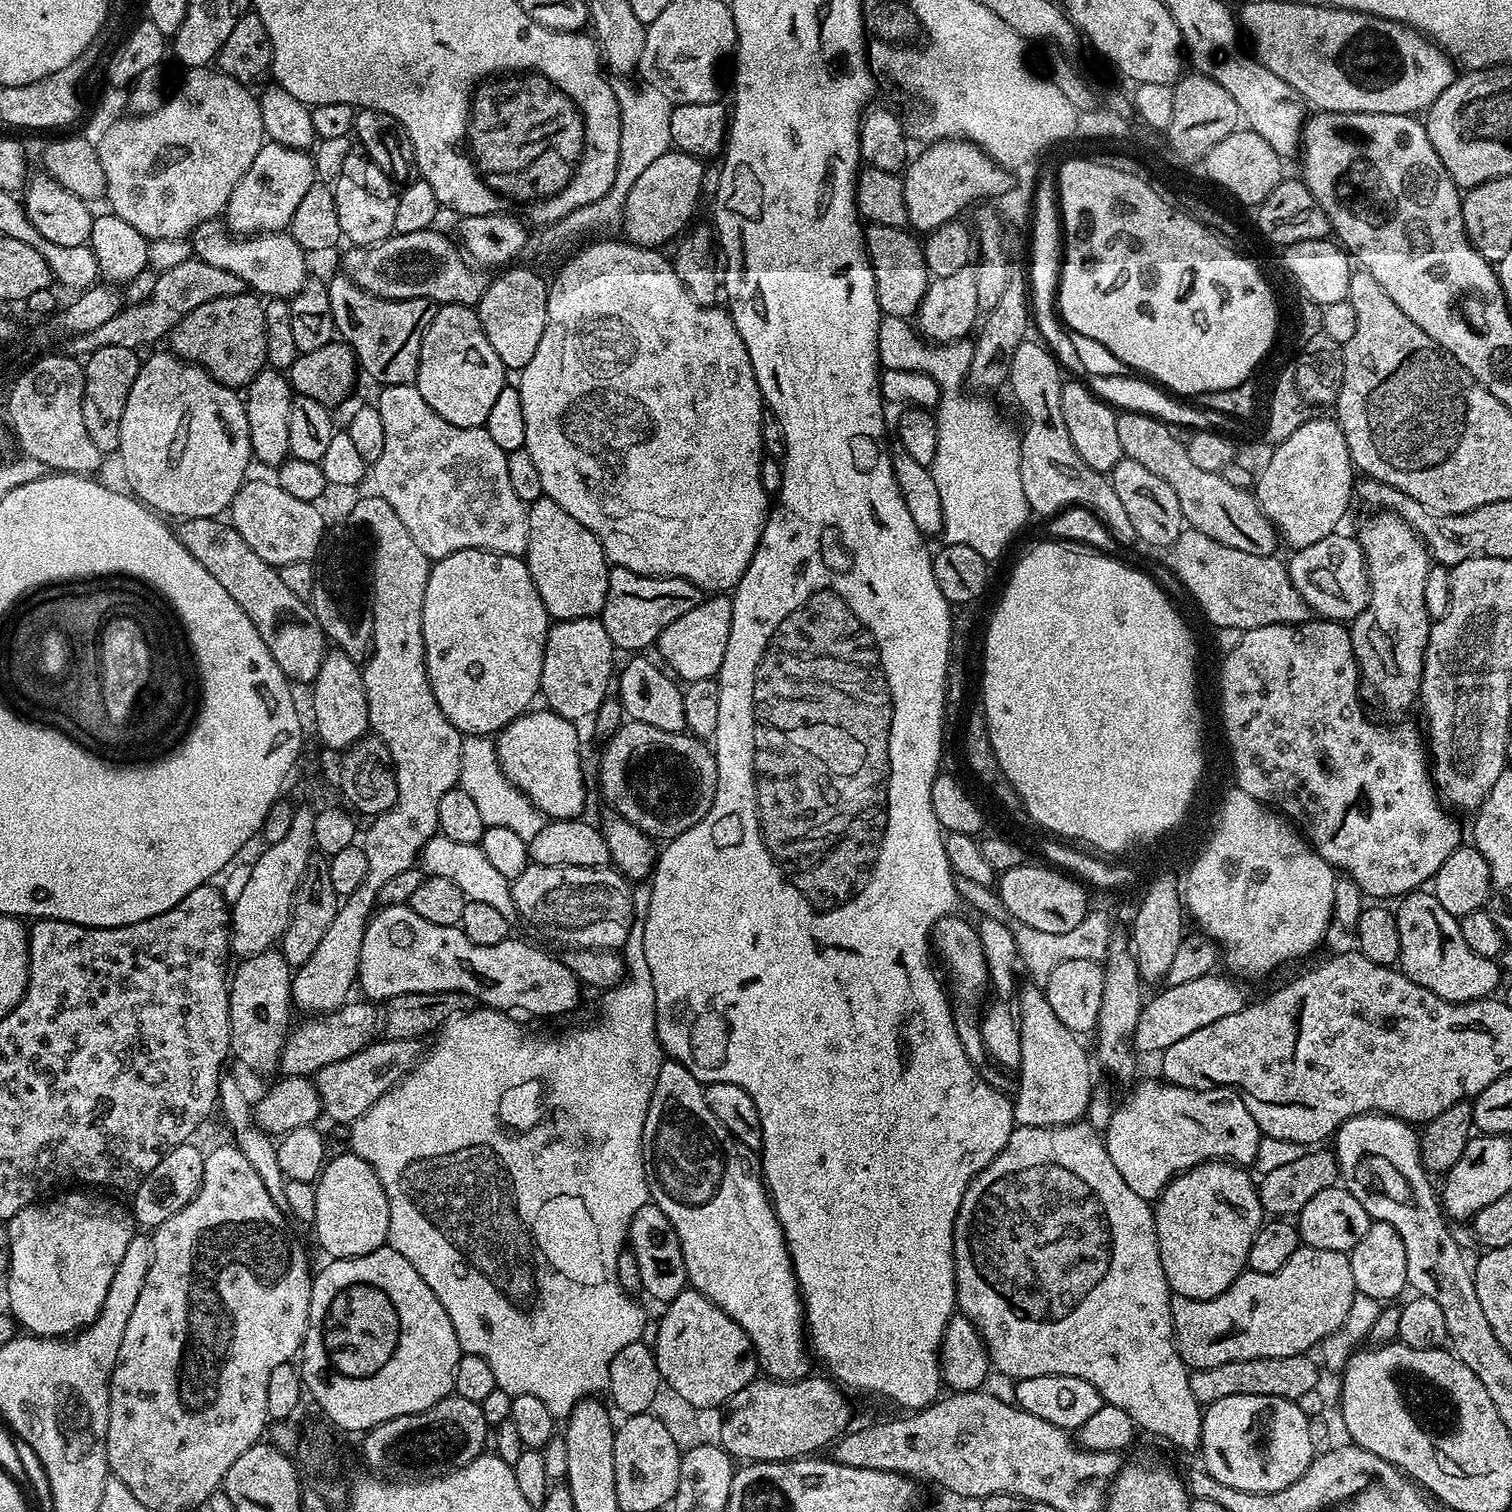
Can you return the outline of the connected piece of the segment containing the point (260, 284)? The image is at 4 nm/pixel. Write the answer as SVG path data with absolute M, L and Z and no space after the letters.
M214 219L199 224L192 231L190 239L195 259L210 262L210 266L218 266L221 270L230 270L230 274L238 274L245 286L261 297L297 296L302 286L310 279L309 257L287 231L248 234L241 238L229 232L219 219Z

